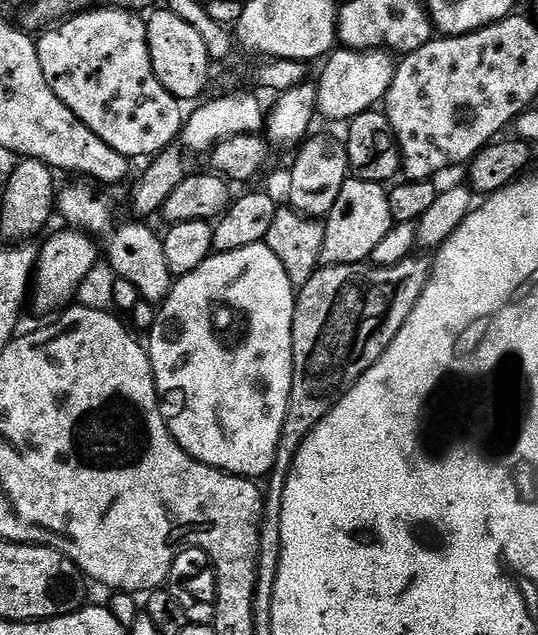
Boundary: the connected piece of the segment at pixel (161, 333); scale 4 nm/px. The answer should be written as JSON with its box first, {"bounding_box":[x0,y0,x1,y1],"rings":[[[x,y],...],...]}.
{"bounding_box":[150,242,296,478],"rings":[[[265,242],[244,246],[244,250],[231,252],[214,252],[192,274],[179,276],[170,288],[168,298],[162,301],[157,309],[158,317],[150,328],[150,365],[154,371],[154,381],[158,387],[158,399],[162,406],[162,417],[170,428],[174,441],[182,447],[193,460],[216,468],[219,472],[227,472],[230,476],[247,478],[265,477],[273,469],[274,459],[278,456],[280,434],[284,430],[284,418],[290,409],[290,391],[294,381],[294,343],[292,342],[292,326],[294,325],[294,302],[296,288],[289,281],[283,263]]]}

